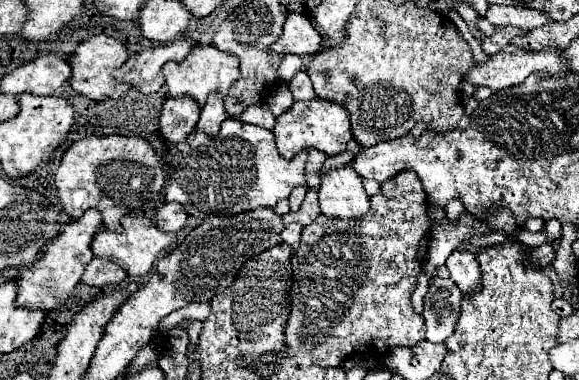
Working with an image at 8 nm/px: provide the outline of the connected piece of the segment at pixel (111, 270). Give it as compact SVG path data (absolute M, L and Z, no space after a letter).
M94 257L82 275L82 283L86 285L94 285L94 287L106 287L106 285L116 285L120 281L126 279L126 273L112 261L106 259L98 259Z

